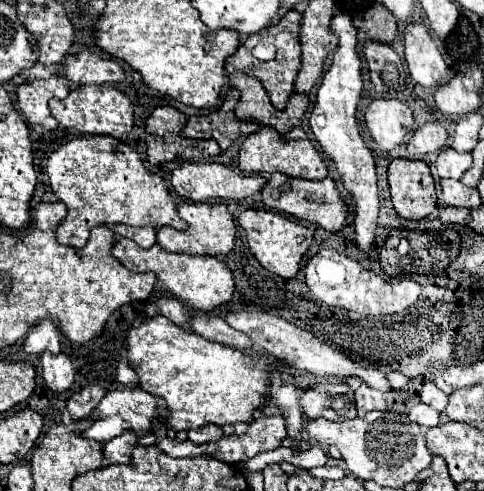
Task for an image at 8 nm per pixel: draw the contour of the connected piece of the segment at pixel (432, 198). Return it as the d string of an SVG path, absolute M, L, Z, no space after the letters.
M394 159L388 167L390 197L396 213L404 219L424 219L436 209L436 189L424 161Z

